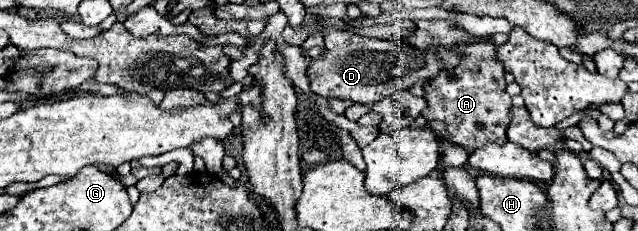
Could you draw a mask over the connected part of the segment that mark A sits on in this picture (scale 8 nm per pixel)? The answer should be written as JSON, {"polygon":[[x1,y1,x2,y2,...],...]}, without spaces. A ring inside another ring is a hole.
{"polygon":[[476,41,470,47,460,47,460,53,464,59,456,69,448,69,424,85,428,107,422,111,422,117,428,123,442,121,450,133,446,141,460,143,470,149,478,149,486,143,504,143,512,99,506,93,504,67,496,61,496,47,488,41]]}

